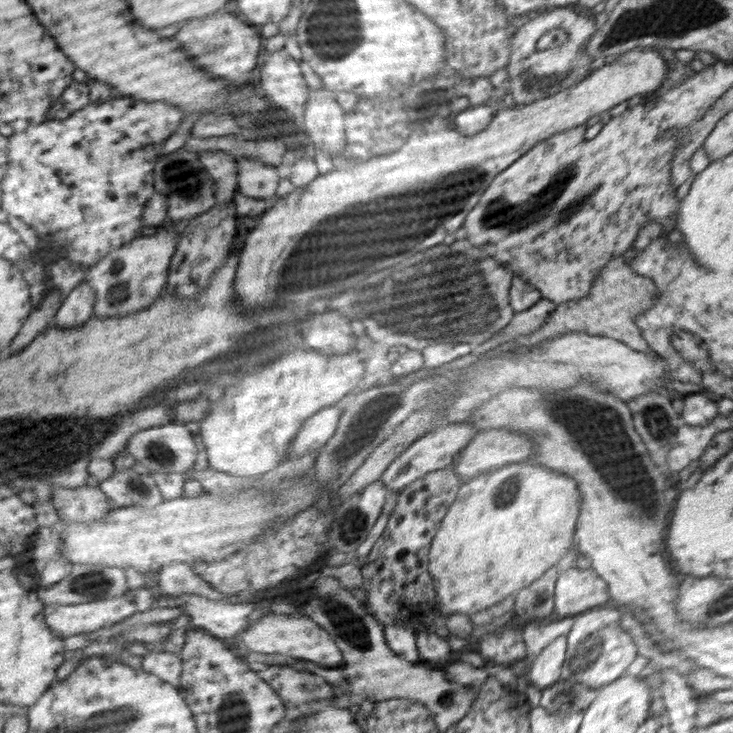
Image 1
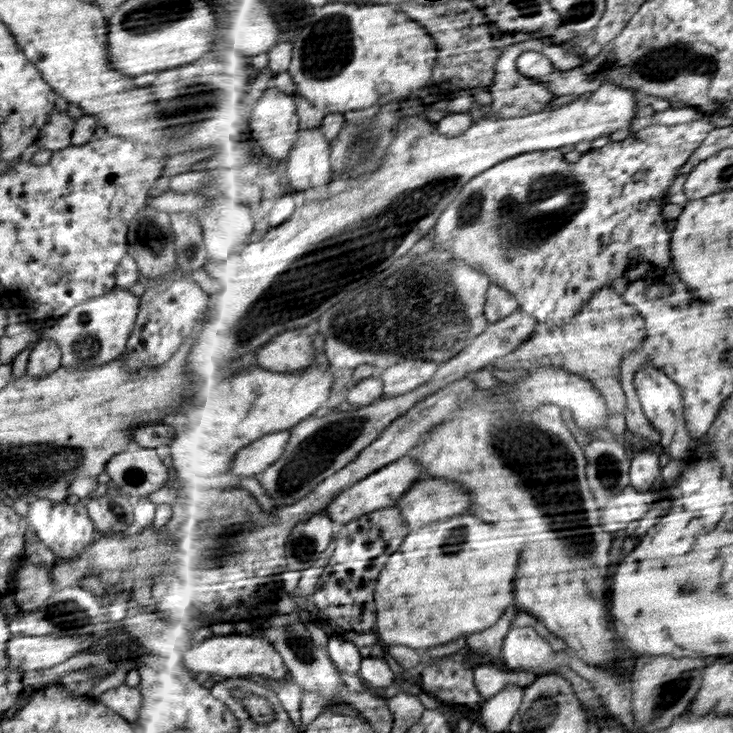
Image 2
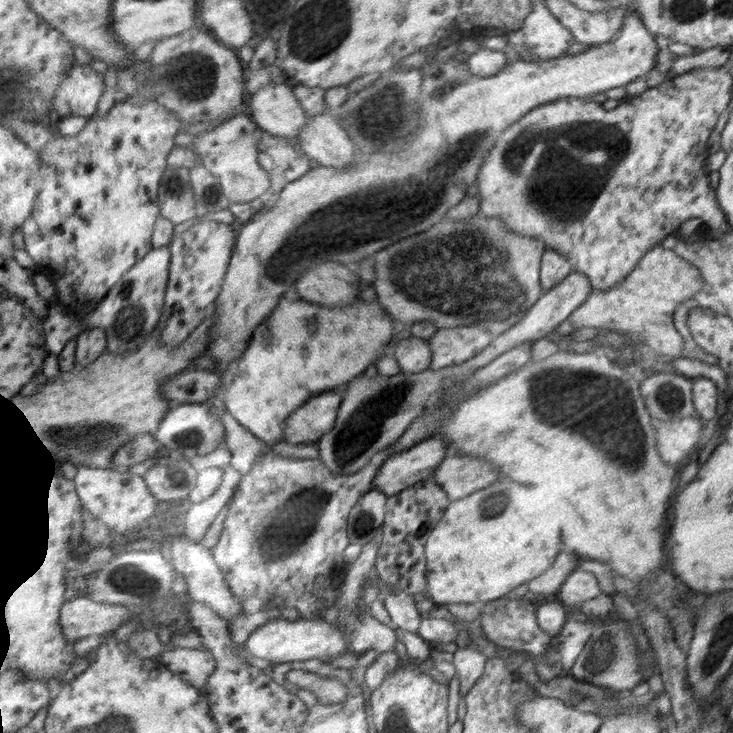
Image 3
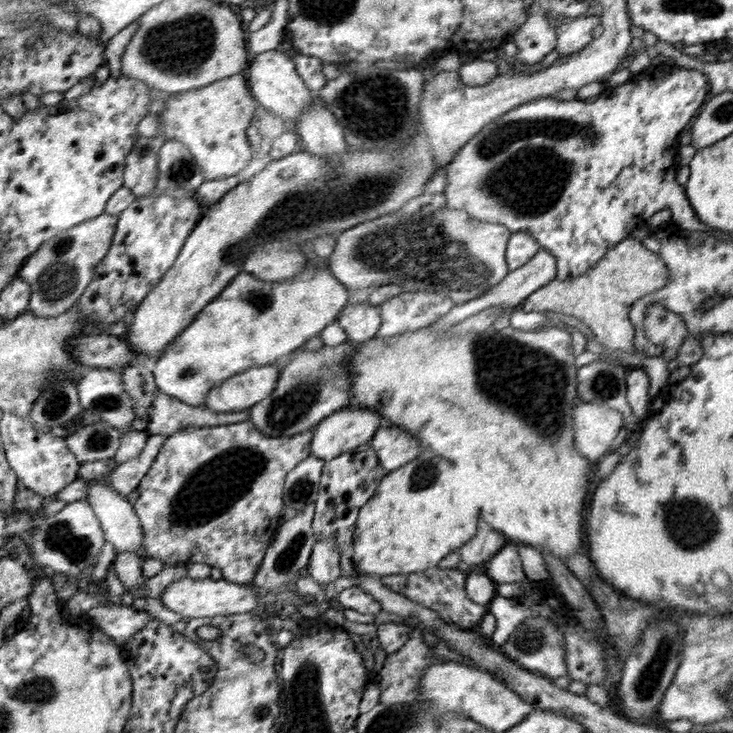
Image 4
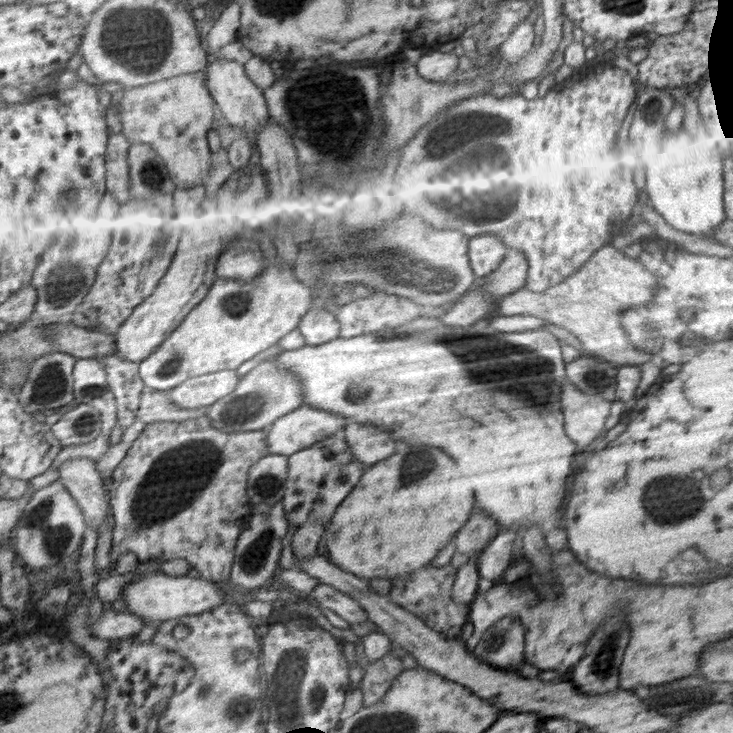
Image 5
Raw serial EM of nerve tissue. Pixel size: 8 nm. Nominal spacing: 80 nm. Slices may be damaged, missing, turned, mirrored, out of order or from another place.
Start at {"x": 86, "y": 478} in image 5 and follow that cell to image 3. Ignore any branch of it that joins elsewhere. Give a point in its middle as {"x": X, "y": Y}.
{"x": 206, "y": 583}

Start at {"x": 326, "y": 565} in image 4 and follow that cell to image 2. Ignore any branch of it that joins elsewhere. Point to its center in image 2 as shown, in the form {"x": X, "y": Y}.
{"x": 345, "y": 656}

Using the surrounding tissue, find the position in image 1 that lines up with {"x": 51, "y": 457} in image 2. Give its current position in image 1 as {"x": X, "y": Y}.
{"x": 64, "y": 434}

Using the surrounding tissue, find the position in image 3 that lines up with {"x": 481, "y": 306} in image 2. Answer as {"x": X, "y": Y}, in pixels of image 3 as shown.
{"x": 535, "y": 274}

